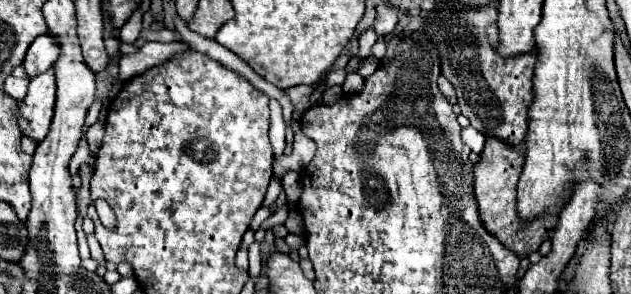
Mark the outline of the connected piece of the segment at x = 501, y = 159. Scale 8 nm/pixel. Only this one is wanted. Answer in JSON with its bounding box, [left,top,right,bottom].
[473,138,557,258]

